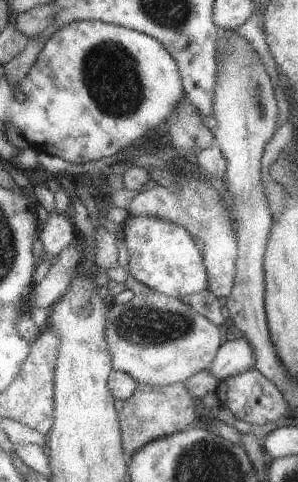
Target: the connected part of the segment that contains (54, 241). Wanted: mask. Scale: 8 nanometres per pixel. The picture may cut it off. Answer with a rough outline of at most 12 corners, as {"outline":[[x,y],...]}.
{"outline":[[50,214],[39,240],[44,254],[32,272],[38,285],[50,261],[77,235],[72,219]]}

